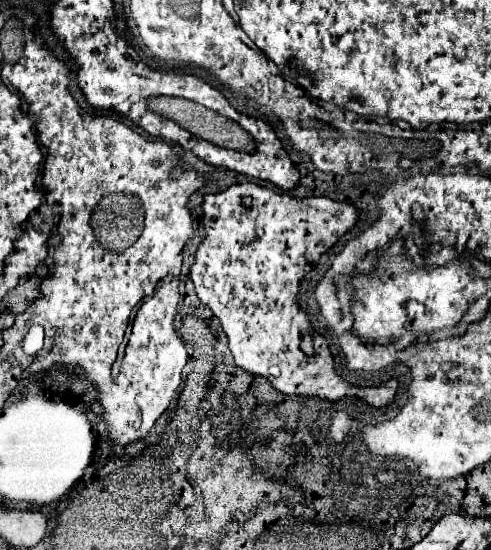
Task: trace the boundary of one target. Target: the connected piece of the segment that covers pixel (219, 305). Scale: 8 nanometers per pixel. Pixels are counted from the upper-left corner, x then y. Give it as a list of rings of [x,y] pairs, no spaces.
[[[254,183],[232,185],[222,193],[204,197],[204,217],[202,223],[206,227],[206,239],[200,243],[196,251],[196,263],[190,269],[190,279],[196,285],[198,297],[204,305],[212,309],[212,313],[220,319],[224,333],[230,339],[230,351],[238,367],[264,375],[274,389],[284,395],[298,397],[318,397],[324,401],[336,403],[342,397],[358,397],[370,407],[386,407],[394,401],[398,391],[398,381],[390,379],[382,385],[374,387],[356,387],[344,381],[336,369],[334,359],[328,349],[324,337],[316,337],[318,355],[316,359],[308,359],[300,349],[300,335],[310,333],[310,321],[304,309],[298,303],[298,287],[302,277],[310,271],[310,267],[326,253],[346,231],[350,231],[358,221],[358,209],[350,203],[338,203],[328,197],[306,197],[294,199],[286,193],[276,193],[268,187],[260,187]]]

